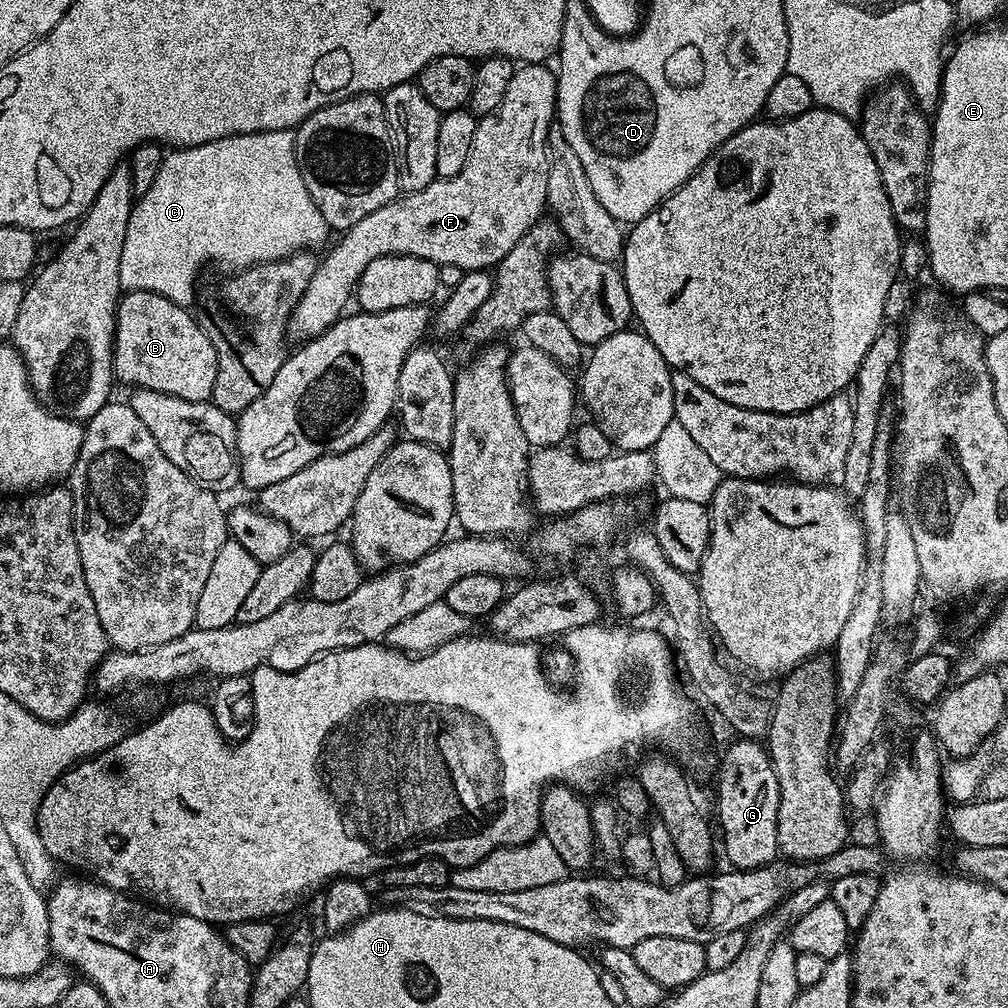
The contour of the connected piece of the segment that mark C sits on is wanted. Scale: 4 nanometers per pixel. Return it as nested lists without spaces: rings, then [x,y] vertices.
[[[289,130],[273,132],[255,132],[254,134],[238,134],[227,136],[214,142],[206,142],[189,148],[176,148],[165,155],[162,166],[158,170],[154,182],[150,182],[150,190],[142,194],[132,205],[130,226],[126,226],[126,242],[122,242],[122,258],[120,259],[120,287],[129,292],[153,292],[162,298],[170,298],[170,302],[191,305],[198,291],[196,275],[203,270],[204,264],[221,264],[228,270],[243,270],[256,264],[265,264],[271,260],[284,260],[301,250],[315,249],[315,244],[323,242],[330,235],[326,218],[322,218],[322,210],[314,206],[314,198],[310,198],[310,190],[302,182],[300,165],[296,162],[296,138]]]

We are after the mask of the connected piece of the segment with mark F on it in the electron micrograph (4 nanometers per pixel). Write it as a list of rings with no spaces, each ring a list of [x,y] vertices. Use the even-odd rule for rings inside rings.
[[[521,63],[513,71],[510,87],[502,102],[490,114],[479,117],[474,130],[474,142],[470,142],[470,154],[466,166],[457,176],[437,178],[417,192],[401,194],[386,206],[366,214],[362,222],[354,222],[343,233],[344,236],[317,263],[314,278],[294,306],[292,317],[288,319],[288,336],[296,342],[304,342],[313,336],[320,336],[341,316],[344,308],[353,299],[356,284],[362,270],[374,262],[374,258],[383,256],[417,256],[426,258],[431,264],[449,263],[460,266],[469,272],[495,269],[514,246],[545,215],[548,199],[546,182],[548,181],[548,129],[553,127],[556,114],[556,72],[548,69],[547,63]]]

